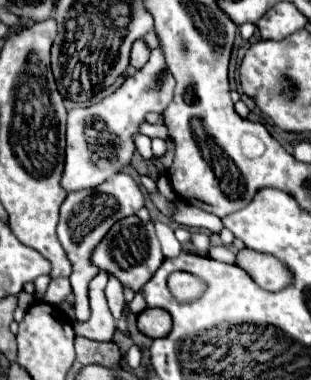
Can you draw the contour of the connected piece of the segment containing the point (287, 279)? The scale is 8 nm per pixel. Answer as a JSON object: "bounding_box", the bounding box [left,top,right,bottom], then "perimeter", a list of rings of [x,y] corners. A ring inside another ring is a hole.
{"bounding_box":[236,248,294,292],"perimeter":[[[242,248],[238,252],[236,264],[244,268],[256,284],[270,292],[278,292],[290,286],[294,280],[294,274],[290,272],[290,268],[286,268],[286,264],[282,264],[282,260],[252,248]]]}

